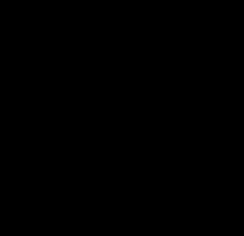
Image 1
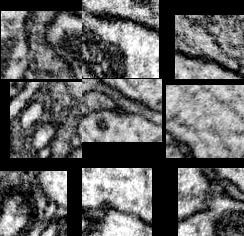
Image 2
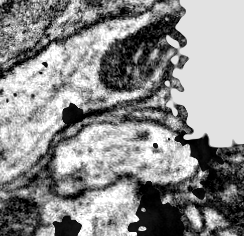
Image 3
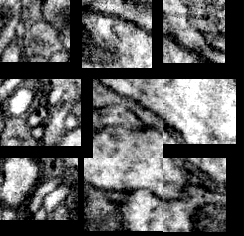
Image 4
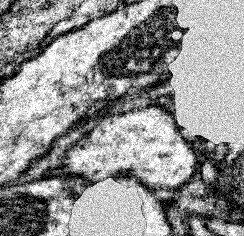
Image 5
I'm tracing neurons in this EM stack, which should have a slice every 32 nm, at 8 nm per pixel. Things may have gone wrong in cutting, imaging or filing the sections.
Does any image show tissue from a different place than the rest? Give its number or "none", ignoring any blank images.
none

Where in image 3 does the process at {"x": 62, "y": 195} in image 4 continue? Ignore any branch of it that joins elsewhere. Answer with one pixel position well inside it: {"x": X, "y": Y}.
{"x": 195, "y": 219}

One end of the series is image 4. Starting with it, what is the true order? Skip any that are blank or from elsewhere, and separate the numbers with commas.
4, 2, 3, 5

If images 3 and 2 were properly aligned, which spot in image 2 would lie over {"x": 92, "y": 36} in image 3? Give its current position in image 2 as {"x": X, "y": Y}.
{"x": 139, "y": 32}

